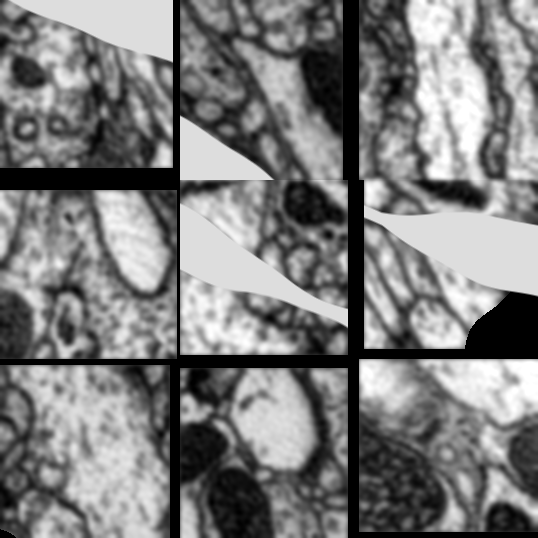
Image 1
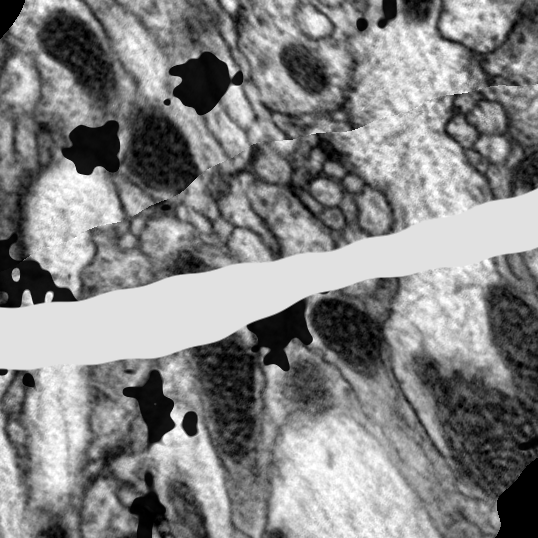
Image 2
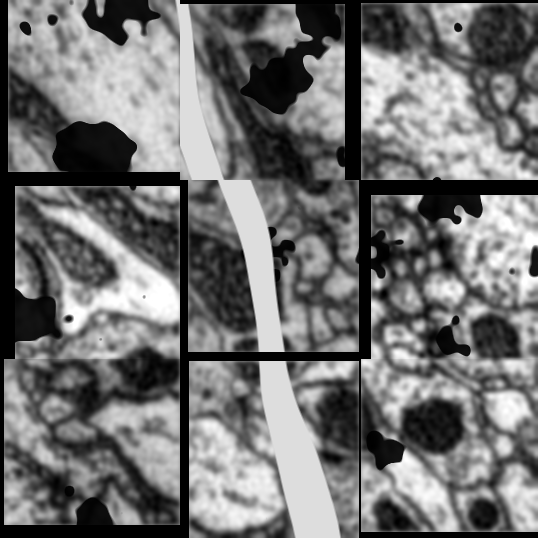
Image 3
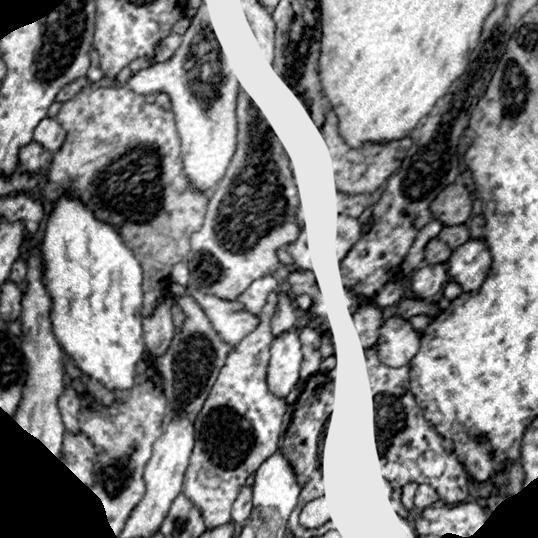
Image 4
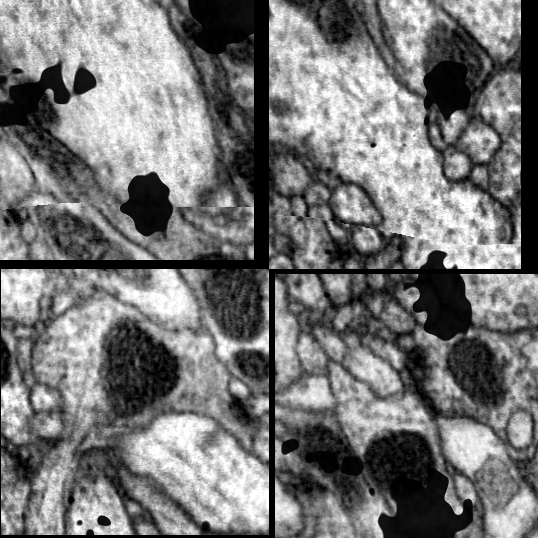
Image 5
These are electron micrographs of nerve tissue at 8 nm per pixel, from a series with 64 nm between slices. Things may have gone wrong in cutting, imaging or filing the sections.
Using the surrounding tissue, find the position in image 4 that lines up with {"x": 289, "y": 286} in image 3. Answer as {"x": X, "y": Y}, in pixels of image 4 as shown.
{"x": 271, "y": 243}

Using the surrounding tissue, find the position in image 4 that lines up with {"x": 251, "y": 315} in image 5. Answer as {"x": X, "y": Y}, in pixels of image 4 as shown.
{"x": 247, "y": 238}

